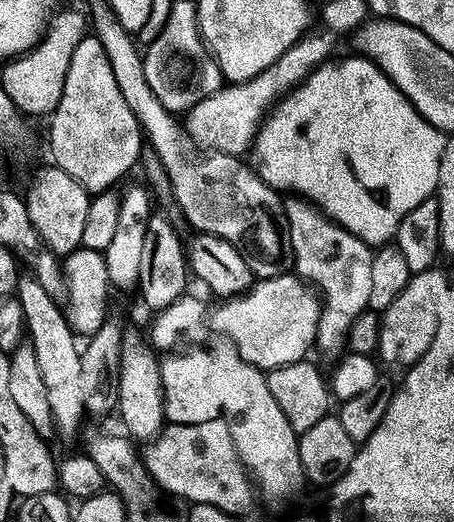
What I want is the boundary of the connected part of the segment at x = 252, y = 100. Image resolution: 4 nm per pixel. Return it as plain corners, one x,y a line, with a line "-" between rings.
309,32
289,50
251,80
227,84
213,94
200,97
186,113
184,131
200,151
228,153
243,156
252,149
255,136
268,110
287,92
291,91
319,64
324,63
333,50
334,38
327,32

